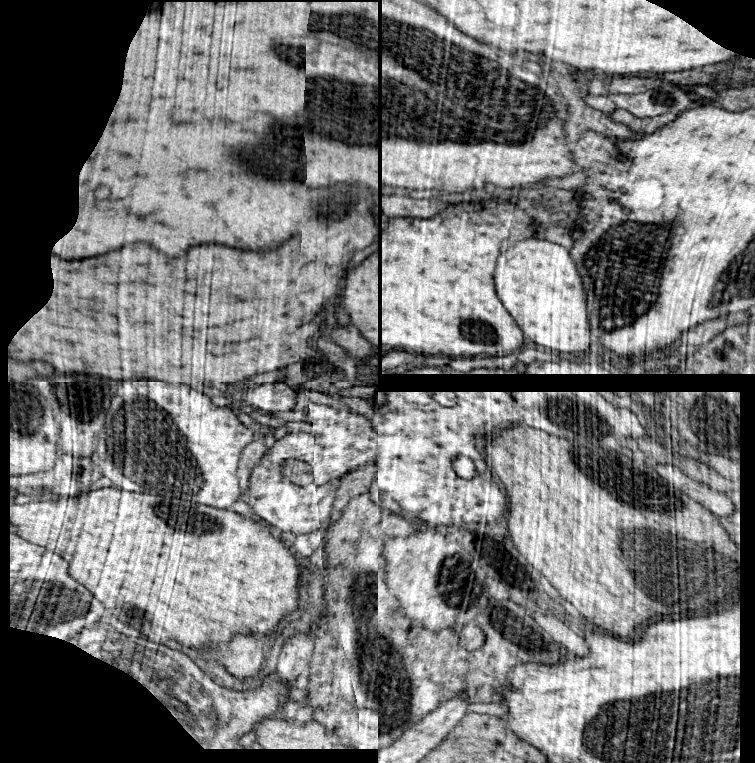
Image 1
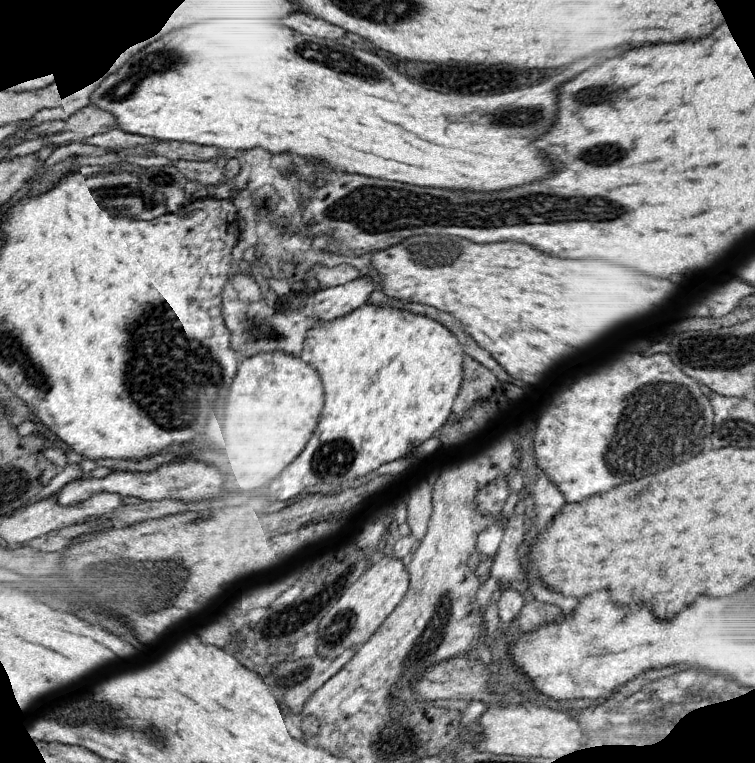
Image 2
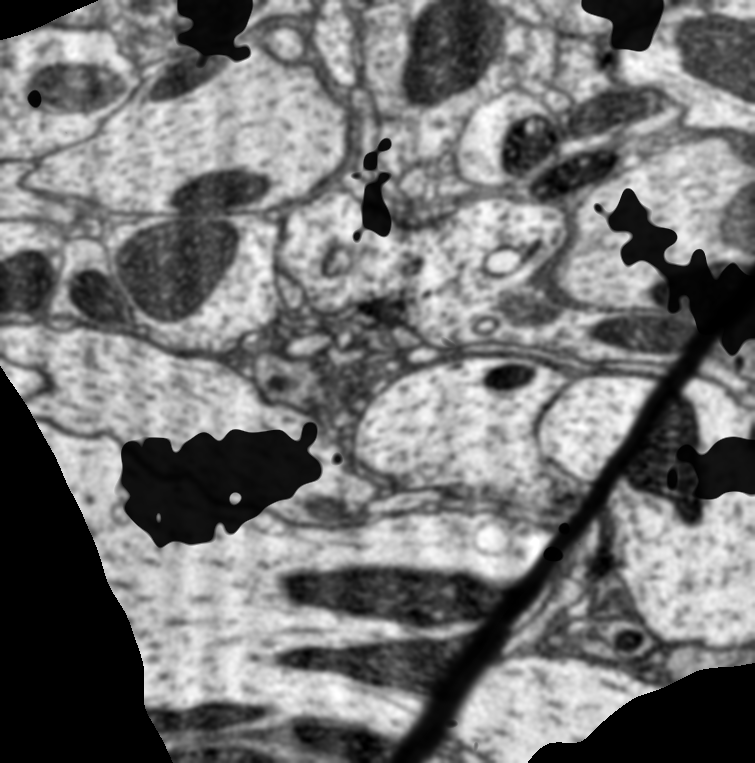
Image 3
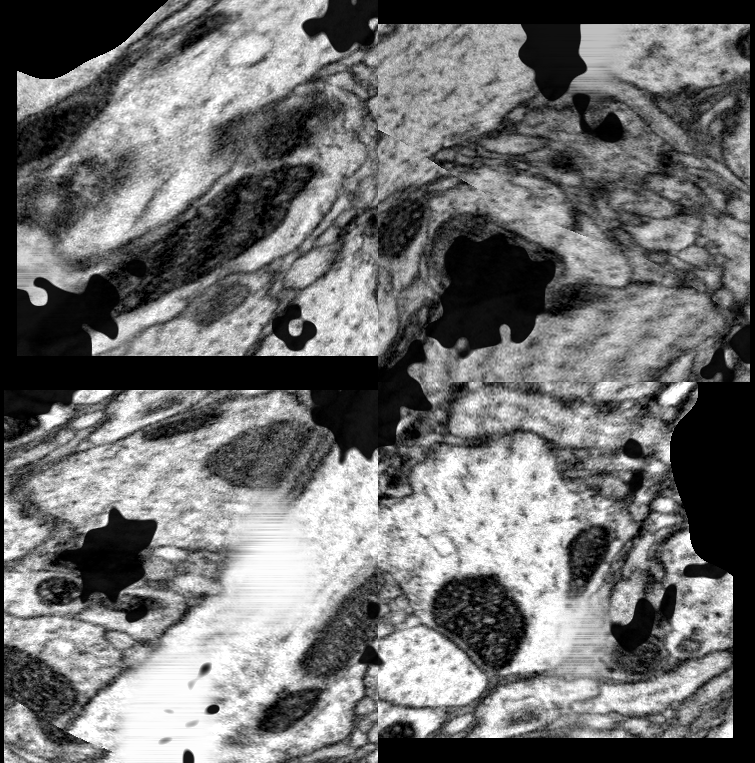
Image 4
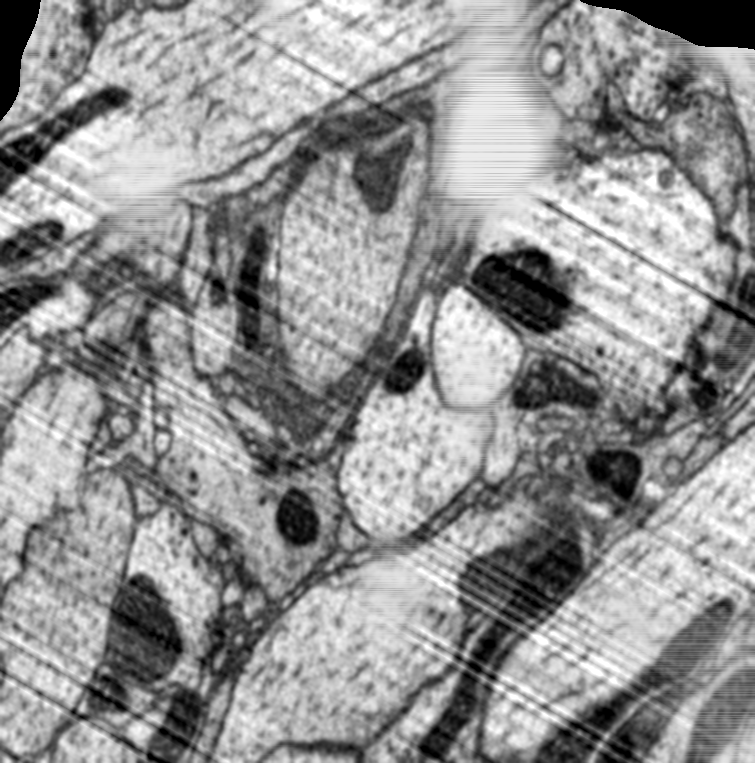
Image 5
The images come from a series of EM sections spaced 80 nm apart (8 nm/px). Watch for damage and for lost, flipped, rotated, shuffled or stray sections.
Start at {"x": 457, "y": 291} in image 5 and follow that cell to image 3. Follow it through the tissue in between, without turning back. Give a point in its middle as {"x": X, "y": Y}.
{"x": 601, "y": 432}

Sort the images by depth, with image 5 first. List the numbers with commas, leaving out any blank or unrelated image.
5, 2, 4, 1, 3

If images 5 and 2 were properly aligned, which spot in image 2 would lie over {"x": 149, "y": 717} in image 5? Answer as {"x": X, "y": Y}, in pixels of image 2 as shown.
{"x": 720, "y": 379}

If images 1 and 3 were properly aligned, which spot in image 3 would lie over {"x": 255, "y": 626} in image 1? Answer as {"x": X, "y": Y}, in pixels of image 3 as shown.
{"x": 298, "y": 84}

